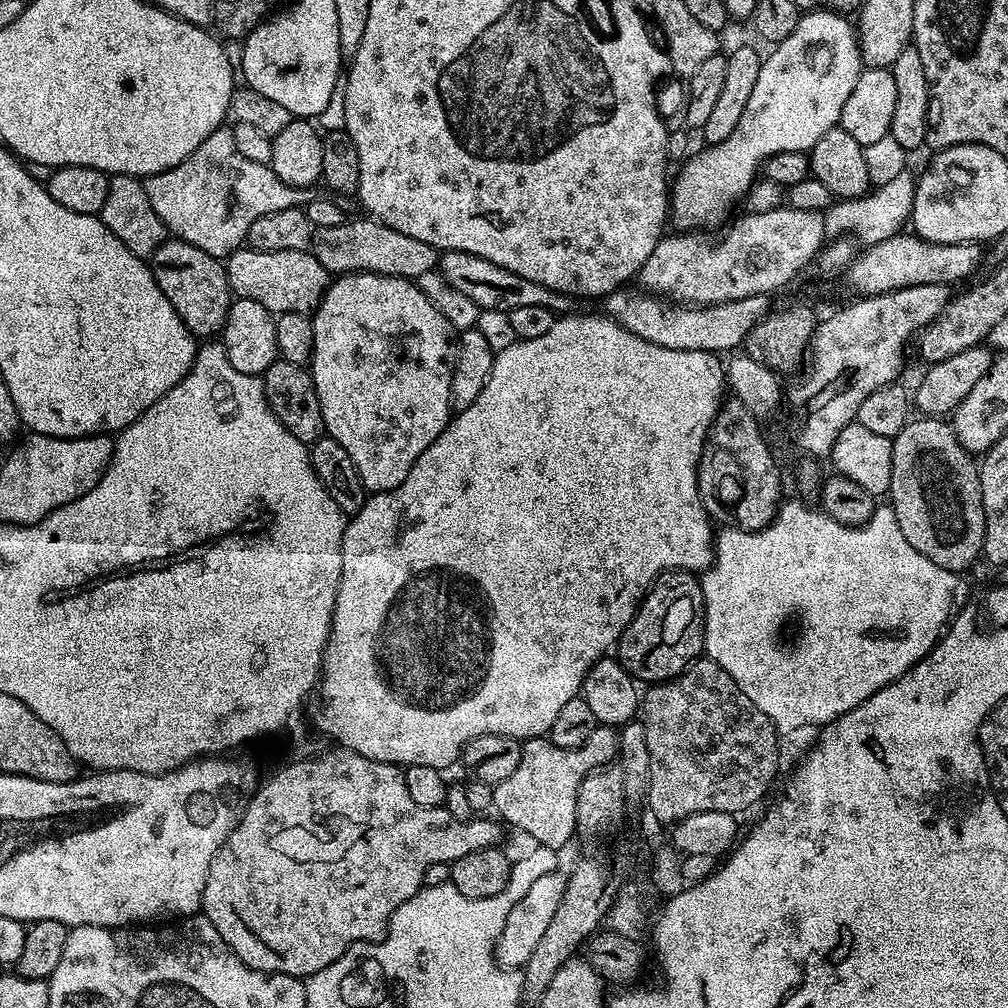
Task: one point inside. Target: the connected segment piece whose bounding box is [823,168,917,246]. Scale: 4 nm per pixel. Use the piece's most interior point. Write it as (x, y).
(871, 218)

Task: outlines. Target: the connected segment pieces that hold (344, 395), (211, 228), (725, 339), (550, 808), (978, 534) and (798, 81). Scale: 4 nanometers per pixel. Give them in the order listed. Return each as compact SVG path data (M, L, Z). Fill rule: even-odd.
M345 272L344 275L337 275L324 291L324 296L315 312L311 313L311 318L314 326L314 346L312 347L310 371L314 390L318 394L318 406L322 410L325 433L334 442L338 442L338 446L342 446L342 450L346 450L346 454L350 454L350 458L358 470L358 478L369 493L394 490L394 486L401 484L406 478L406 474L410 474L410 470L414 466L414 462L418 462L422 450L426 450L430 446L430 442L434 442L434 438L438 438L438 434L442 434L442 430L454 415L452 371L456 365L457 333L450 326L450 322L446 322L446 318L442 318L442 313L430 303L430 298L426 298L426 294L422 294L416 281L407 280L401 276L383 276L377 272Z
M228 126L214 130L214 134L210 134L210 138L206 138L206 142L202 142L202 146L198 146L198 150L194 150L194 154L187 156L178 166L147 177L143 186L146 198L150 198L150 206L154 206L154 214L162 218L165 229L175 239L190 242L190 246L198 246L198 250L206 250L206 254L217 258L227 258L241 247L248 239L250 226L254 226L258 218L278 210L306 206L314 198L312 188L290 186L282 182L278 174L274 174L271 166L250 162L250 158L245 158L238 151L234 134Z
M617 290L603 297L603 311L608 319L630 330L630 334L638 334L638 338L646 338L646 342L654 342L670 350L731 353L743 345L750 330L754 330L754 326L758 326L758 322L762 322L762 318L770 311L768 296L738 298L725 304L689 306L679 302L665 302L661 297L643 290L628 291Z
M597 726L594 734L590 734L590 738L577 748L554 746L547 738L523 741L514 774L510 774L506 782L498 782L493 787L492 808L497 812L495 815L505 825L513 824L515 831L530 834L539 847L563 849L563 844L576 836L576 803L582 778L595 768L613 763L619 751L620 734L612 726Z
M944 418L909 419L904 429L896 436L891 437L891 441L892 465L890 466L890 486L888 487L886 496L887 499L892 499L889 500L890 507L894 510L894 518L898 518L898 530L902 530L902 538L906 538L906 542L910 546L914 546L914 550L918 550L918 554L930 558L930 562L934 562L951 572L957 574L963 573L963 568L968 568L976 559L978 561L981 559L984 550L984 507L982 506L982 490L980 489L980 470L973 453L966 451L962 447L956 437L956 431L952 429L951 423Z
M818 8L815 10L808 10L801 15L798 26L794 26L794 30L790 34L790 38L786 38L780 44L775 45L771 49L772 52L763 57L760 62L760 69L758 70L758 82L754 85L753 92L750 93L750 99L746 101L746 110L742 114L742 119L738 121L738 126L734 130L734 134L730 134L730 138L726 138L726 142L718 142L717 144L710 144L701 147L701 152L689 155L683 161L680 174L676 178L676 184L670 190L670 212L674 217L674 224L676 220L677 229L680 230L712 230L708 228L716 228L719 224L727 225L730 220L728 211L747 194L748 191L753 191L754 185L758 180L758 173L763 169L765 160L769 160L774 154L782 154L783 152L808 152L818 142L818 138L822 138L822 134L826 134L826 130L837 127L840 122L840 115L842 114L842 106L846 106L846 98L850 98L850 94L854 91L854 82L858 82L860 73L862 71L862 61L860 59L860 38L858 35L858 28L855 23L848 21L847 15L833 12L826 8Z

